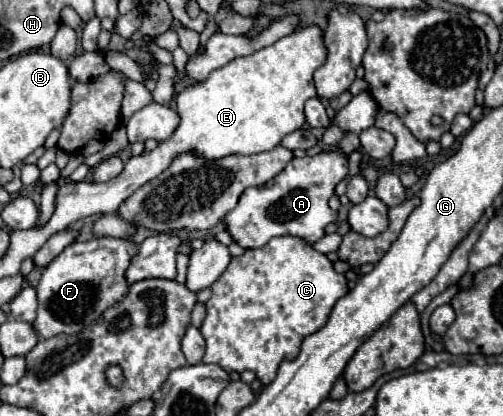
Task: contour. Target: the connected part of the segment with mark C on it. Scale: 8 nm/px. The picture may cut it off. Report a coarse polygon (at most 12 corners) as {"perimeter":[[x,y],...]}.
{"perimeter":[[295,236],[211,286],[205,364],[267,386],[347,280]]}

